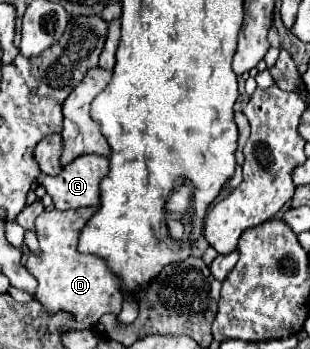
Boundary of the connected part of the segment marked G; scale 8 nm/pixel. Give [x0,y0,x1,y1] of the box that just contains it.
[41,155,109,209]

